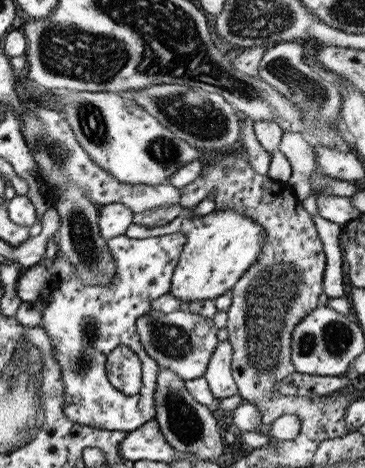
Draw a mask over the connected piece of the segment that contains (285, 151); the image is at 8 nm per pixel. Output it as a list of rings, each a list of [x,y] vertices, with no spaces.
[[[297,131],[282,132],[278,149],[287,159],[291,175],[287,184],[297,201],[303,201],[312,193],[310,175],[316,171],[314,146]]]

